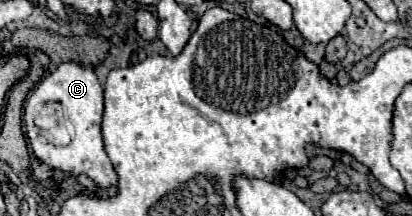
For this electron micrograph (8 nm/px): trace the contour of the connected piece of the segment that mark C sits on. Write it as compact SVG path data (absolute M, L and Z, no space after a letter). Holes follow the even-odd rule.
M61 63L49 77L45 77L27 97L25 103L25 133L29 137L31 149L37 159L45 161L53 169L69 171L71 175L85 173L99 187L111 187L117 183L115 169L103 149L101 135L101 115L103 115L103 87L93 71L93 67L81 67L79 63ZM49 99L57 99L61 107L65 107L65 115L69 115L69 123L73 123L73 143L65 143L65 147L53 147L53 143L45 143L41 135L37 135L37 127L33 127L33 111L41 103L49 103Z

